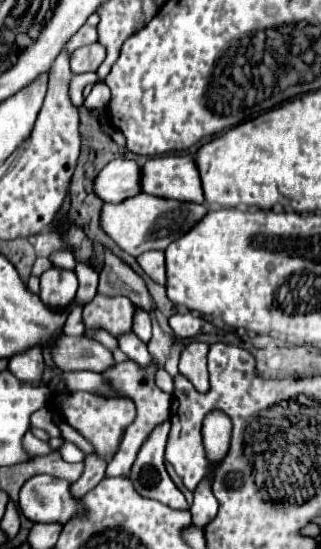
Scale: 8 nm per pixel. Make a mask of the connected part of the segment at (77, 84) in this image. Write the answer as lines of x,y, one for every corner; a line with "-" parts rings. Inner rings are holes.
94,72
72,76
72,82
70,82
70,98
72,98
72,104
76,108
80,108
82,106
82,90
84,90
84,86
86,84
98,84
98,82
102,82
102,80

